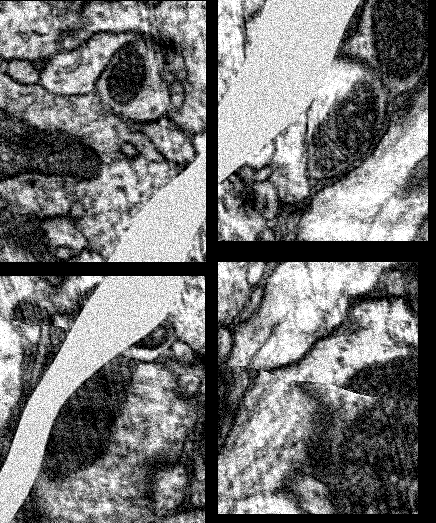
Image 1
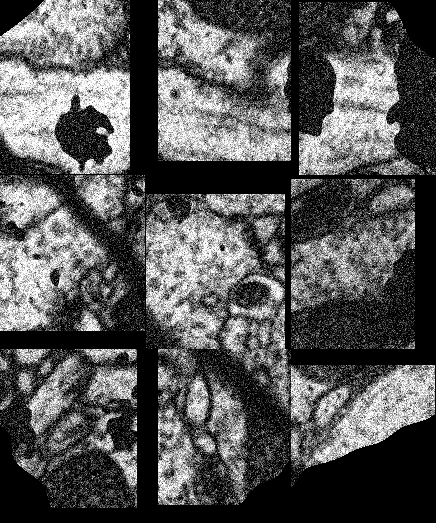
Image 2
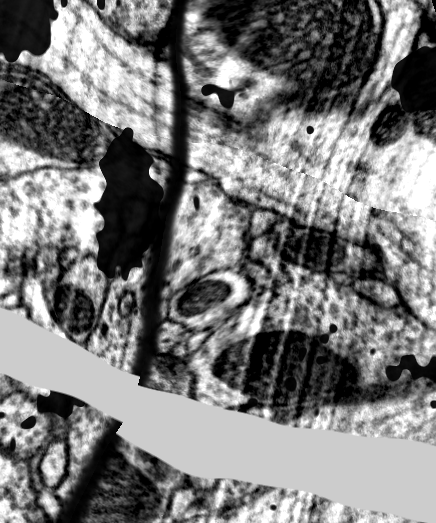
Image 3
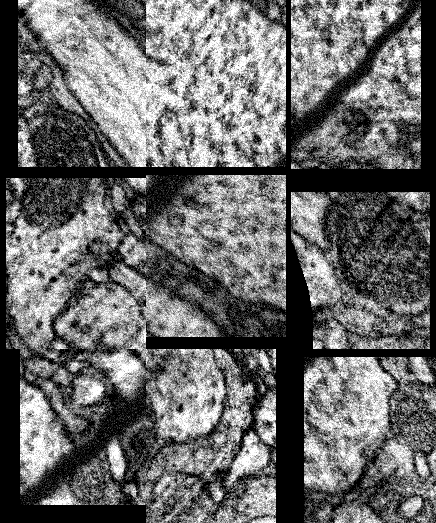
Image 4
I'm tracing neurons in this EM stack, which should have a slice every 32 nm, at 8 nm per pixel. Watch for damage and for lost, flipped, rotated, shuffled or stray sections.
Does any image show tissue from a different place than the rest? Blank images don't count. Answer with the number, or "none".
4

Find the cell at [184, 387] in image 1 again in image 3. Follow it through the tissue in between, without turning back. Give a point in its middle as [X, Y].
[257, 271]

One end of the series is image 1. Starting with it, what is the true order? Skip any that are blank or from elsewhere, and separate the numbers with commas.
1, 2, 3

